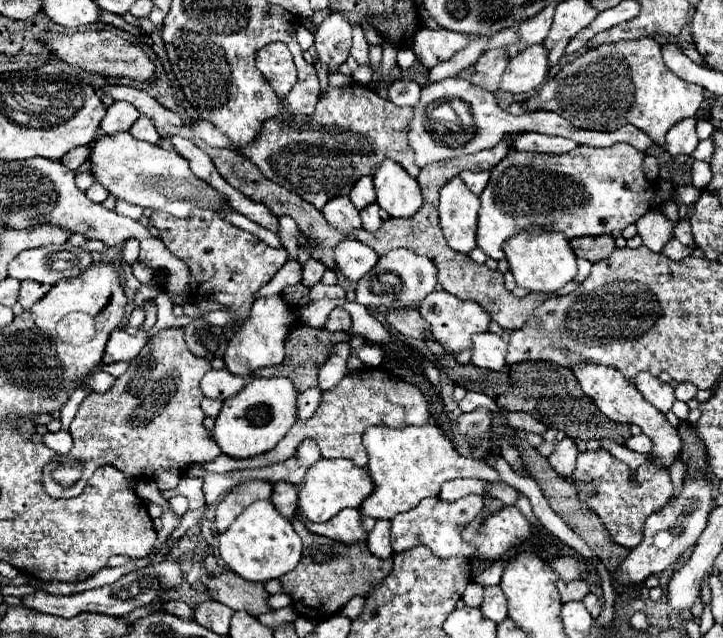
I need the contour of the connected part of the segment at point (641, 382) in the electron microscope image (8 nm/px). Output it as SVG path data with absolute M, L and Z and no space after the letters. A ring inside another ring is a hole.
M643 371L635 377L635 387L643 393L643 397L655 405L661 413L667 413L675 401L675 393L673 387L669 383L663 383L659 377Z

